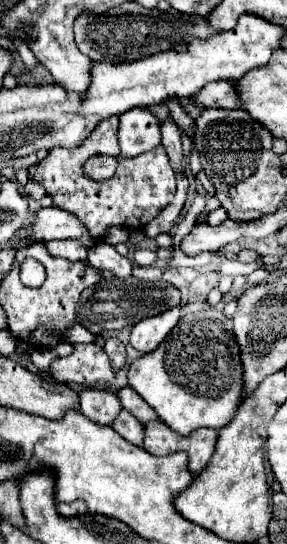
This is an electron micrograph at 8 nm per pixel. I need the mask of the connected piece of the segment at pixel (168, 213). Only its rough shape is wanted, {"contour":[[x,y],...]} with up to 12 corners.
{"contour":[[178,170],[178,192],[174,200],[152,222],[144,234],[154,238],[170,232],[184,202],[188,180]]}

